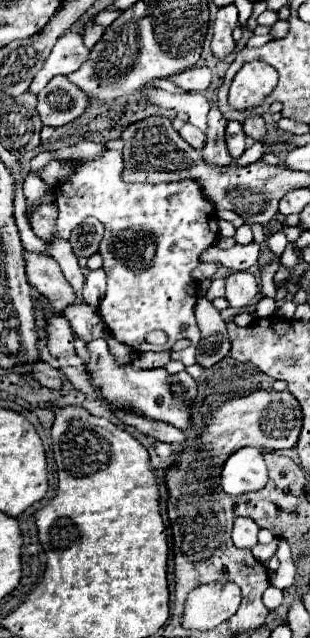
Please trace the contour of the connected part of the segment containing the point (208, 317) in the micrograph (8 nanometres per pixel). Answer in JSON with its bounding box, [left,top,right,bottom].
[196,298,230,368]

